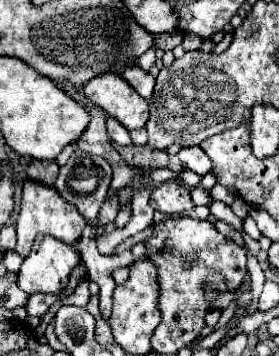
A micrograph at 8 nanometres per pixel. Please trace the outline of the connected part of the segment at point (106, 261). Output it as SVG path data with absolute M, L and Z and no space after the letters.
M90 226L84 230L84 236L78 240L76 250L80 252L86 268L90 282L96 282L100 286L100 314L108 322L112 314L112 292L116 288L116 282L112 280L112 270L120 266L130 266L134 262L130 250L125 250L120 256L102 256L96 250L96 240L92 240Z

